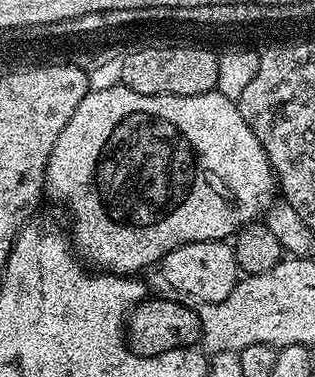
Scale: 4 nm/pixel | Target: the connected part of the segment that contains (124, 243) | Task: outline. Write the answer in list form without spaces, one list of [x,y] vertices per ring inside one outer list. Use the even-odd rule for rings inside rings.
[[[121,85],[110,88],[97,86],[95,89],[89,90],[86,97],[82,97],[78,109],[74,109],[74,117],[70,117],[70,121],[66,121],[66,129],[62,129],[62,133],[50,153],[44,177],[47,198],[50,197],[54,202],[61,203],[72,214],[70,238],[77,256],[85,264],[91,265],[101,272],[125,277],[135,276],[140,273],[136,271],[144,271],[147,267],[155,268],[160,260],[166,257],[166,253],[170,253],[182,245],[190,245],[198,241],[214,241],[215,239],[231,240],[238,229],[257,222],[264,215],[278,187],[276,174],[272,171],[272,166],[262,145],[254,137],[250,125],[246,125],[239,106],[233,100],[227,99],[222,92],[215,90],[201,95],[143,95],[134,93],[130,88]]]

